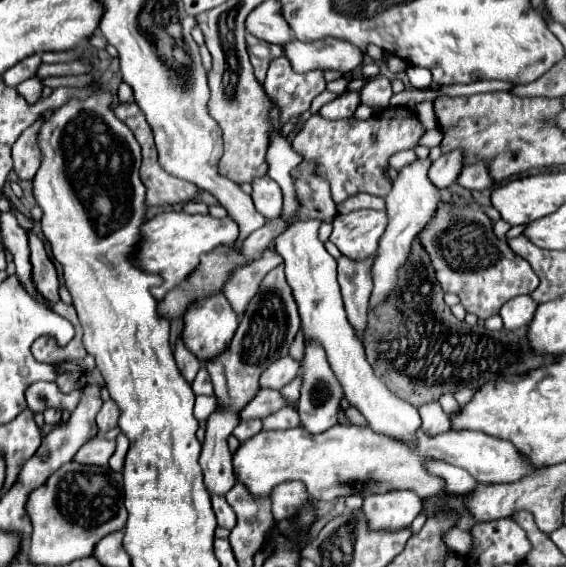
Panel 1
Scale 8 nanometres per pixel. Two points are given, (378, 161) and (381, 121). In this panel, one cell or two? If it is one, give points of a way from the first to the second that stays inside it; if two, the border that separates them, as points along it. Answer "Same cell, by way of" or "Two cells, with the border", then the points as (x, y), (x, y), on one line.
Same cell, by way of (387, 141)

